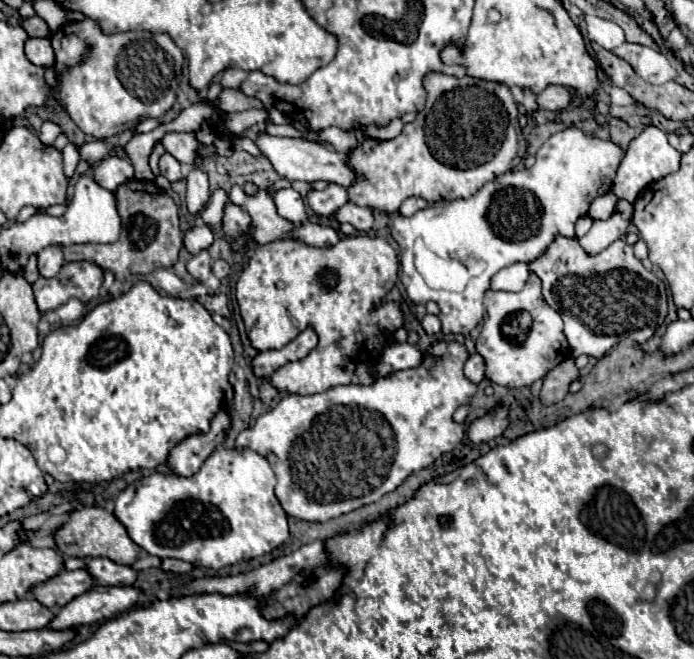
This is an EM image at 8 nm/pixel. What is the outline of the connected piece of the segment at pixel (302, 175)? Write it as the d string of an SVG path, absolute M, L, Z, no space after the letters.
M259 133L255 139L255 145L259 147L261 155L271 161L273 169L281 177L287 177L289 181L307 181L307 183L327 181L327 183L349 187L357 179L353 167L349 167L347 155L337 153L325 145L319 145L317 141L309 141L301 137L271 137L267 133Z

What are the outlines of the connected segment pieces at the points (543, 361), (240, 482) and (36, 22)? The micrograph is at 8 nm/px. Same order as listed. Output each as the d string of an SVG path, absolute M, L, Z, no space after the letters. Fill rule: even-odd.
M529 275L525 287L517 293L487 291L485 293L487 317L477 339L477 353L485 359L485 377L503 387L525 387L543 379L561 359L571 355L569 343L563 335L563 319L553 311L541 295L541 279Z
M217 449L191 477L155 473L129 485L115 499L115 517L127 527L129 537L149 555L181 559L199 567L223 569L239 561L271 553L289 539L287 513L273 493L275 473L269 461L251 449Z
M31 17L31 19L21 19L23 29L27 31L29 37L49 37L49 29L41 17Z

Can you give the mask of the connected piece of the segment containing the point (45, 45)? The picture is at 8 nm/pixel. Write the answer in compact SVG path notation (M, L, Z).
M27 39L25 53L27 53L27 59L35 65L51 67L55 63L55 55L49 39Z

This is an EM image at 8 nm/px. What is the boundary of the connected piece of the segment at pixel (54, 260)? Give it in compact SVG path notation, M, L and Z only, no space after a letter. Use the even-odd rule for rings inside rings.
M51 245L51 247L45 247L43 251L37 253L39 257L39 273L43 277L53 277L61 271L65 259L63 259L63 251L61 251L61 245Z

